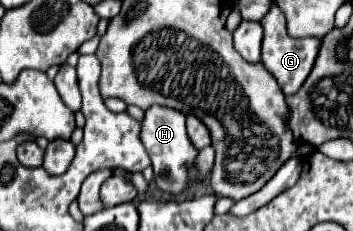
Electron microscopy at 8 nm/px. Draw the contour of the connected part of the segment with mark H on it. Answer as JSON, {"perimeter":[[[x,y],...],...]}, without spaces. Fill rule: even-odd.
{"perimeter":[[[153,105],[151,109],[145,111],[141,141],[147,149],[147,155],[151,157],[157,187],[163,193],[179,195],[179,193],[185,193],[193,185],[191,169],[193,169],[195,157],[199,153],[197,149],[211,145],[211,135],[209,135],[209,129],[203,125],[203,121],[199,121],[195,115],[187,115],[187,131],[185,131],[185,115],[183,113],[179,113],[177,109],[171,109],[171,107]],[[187,133],[191,135],[191,139]]]}

